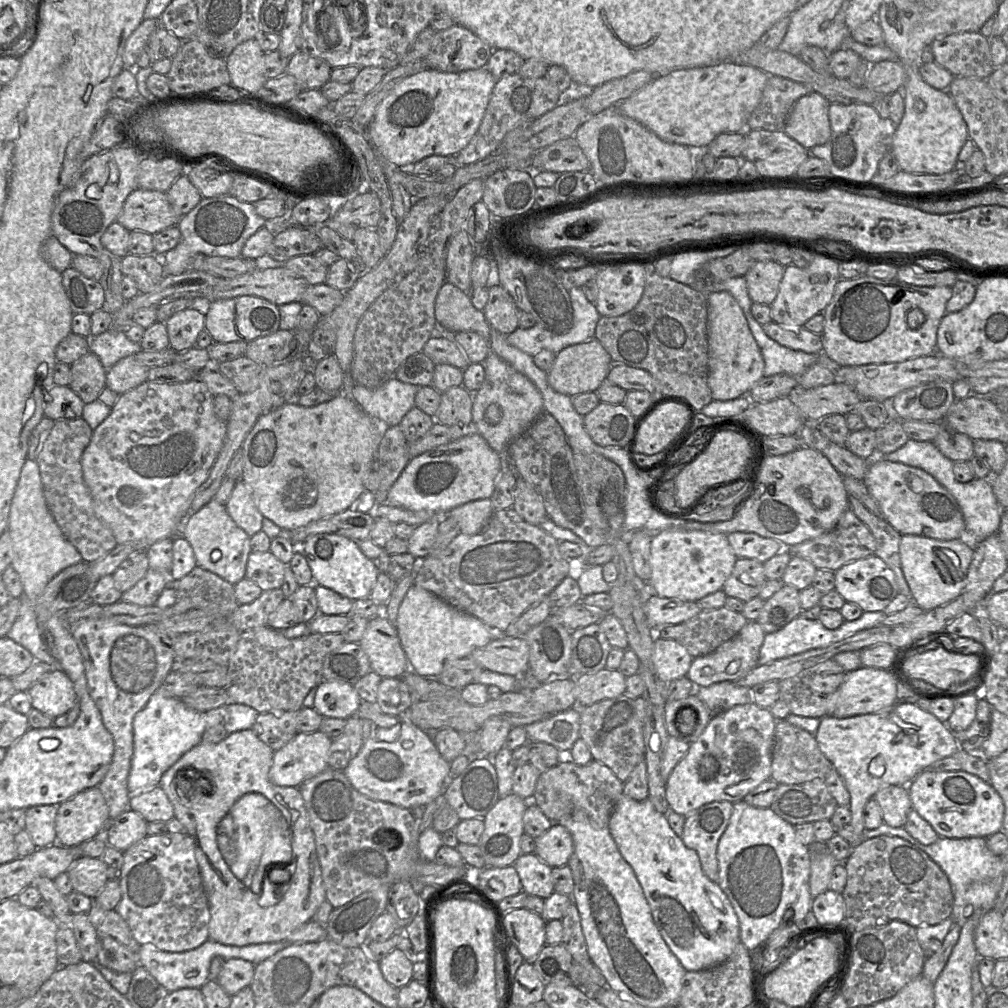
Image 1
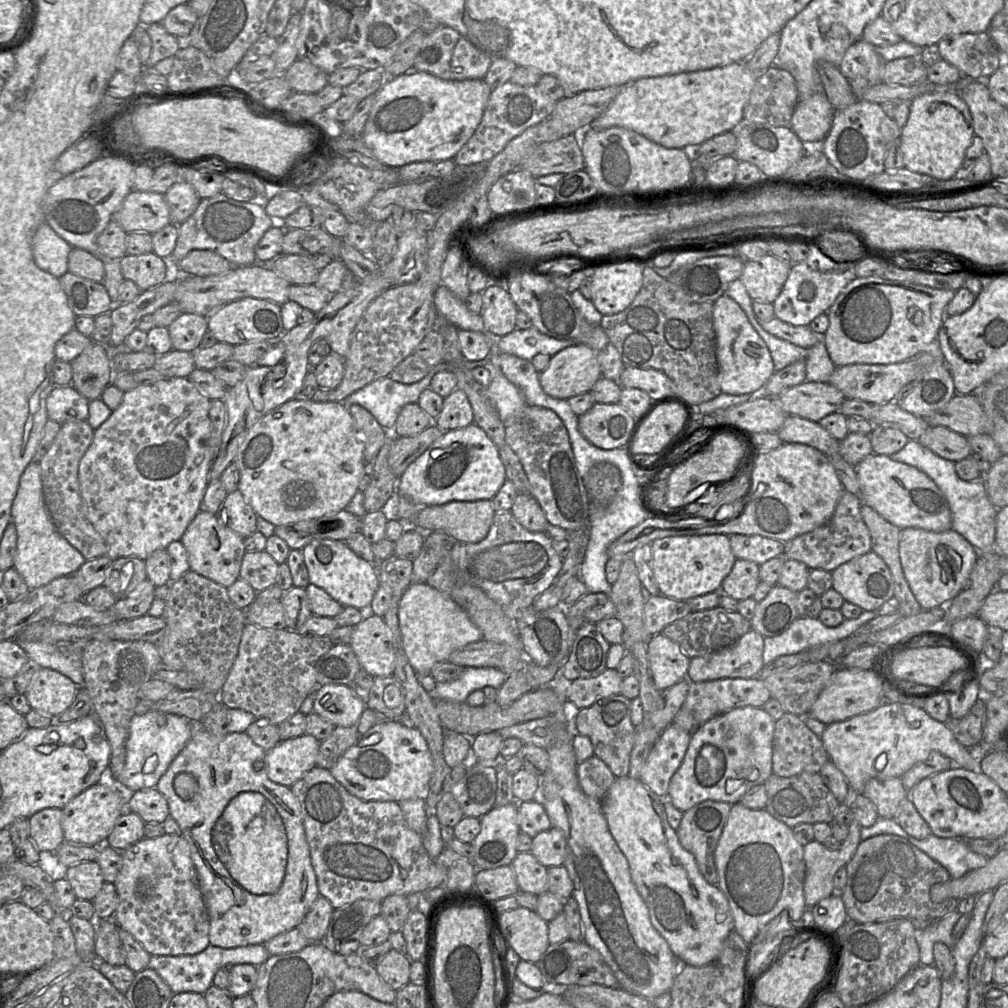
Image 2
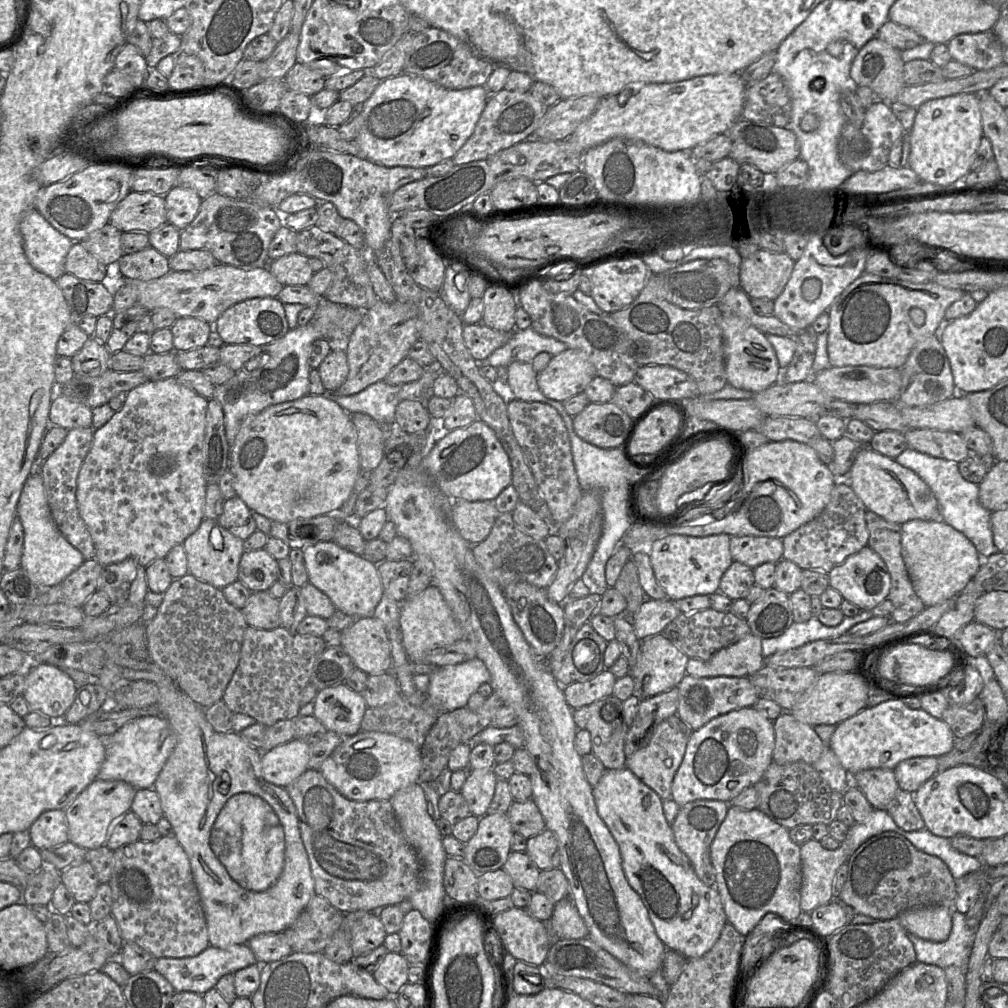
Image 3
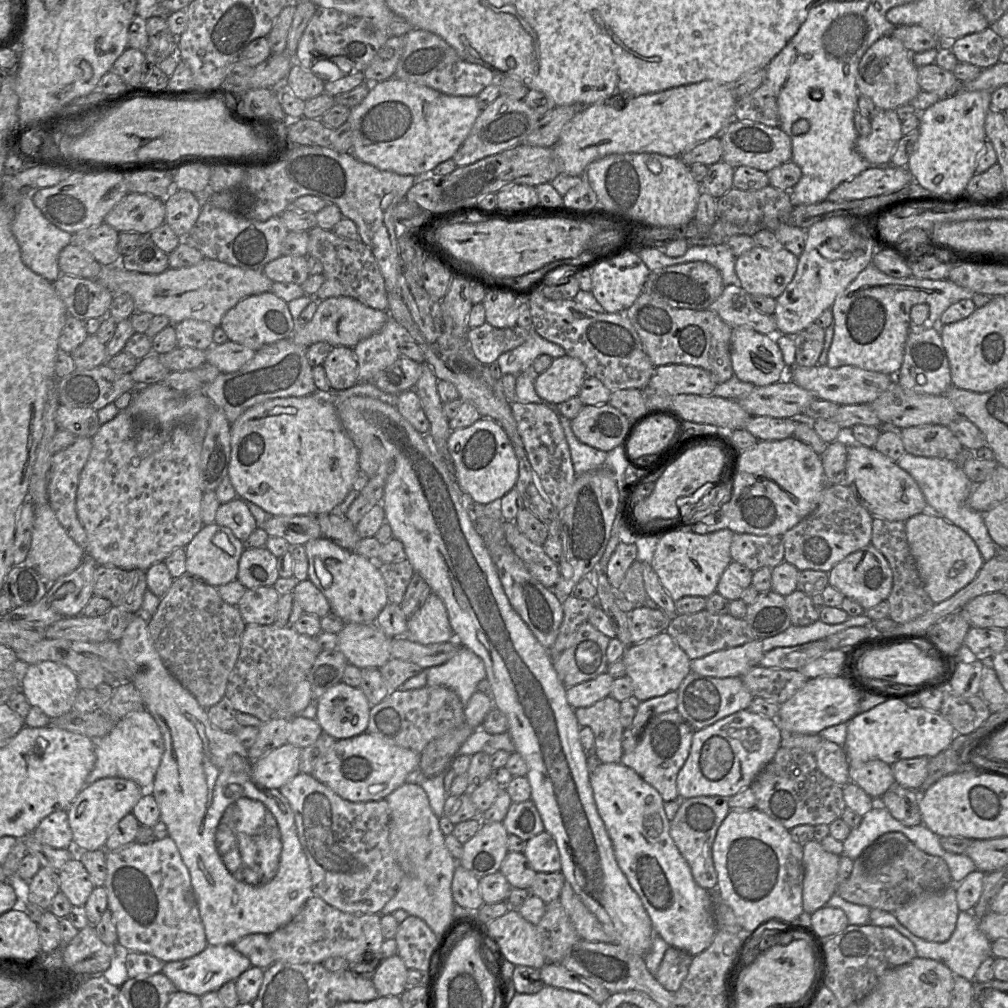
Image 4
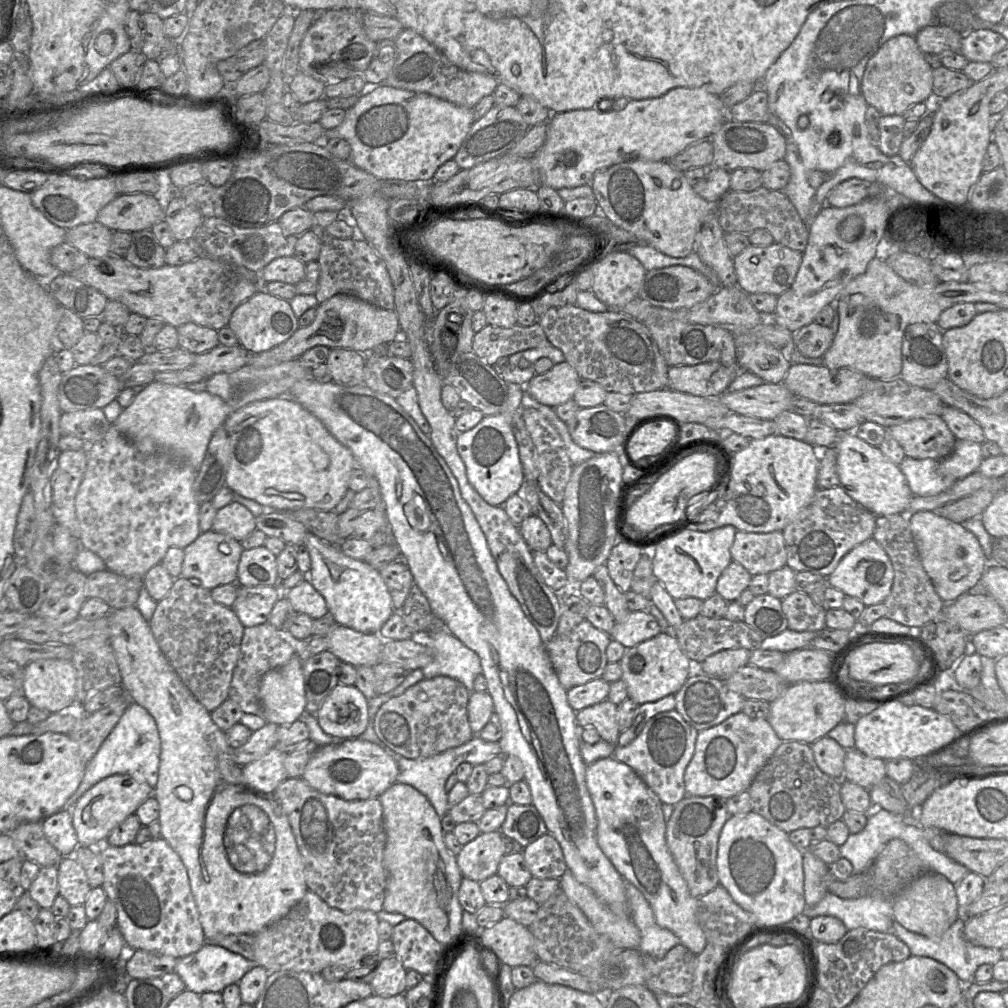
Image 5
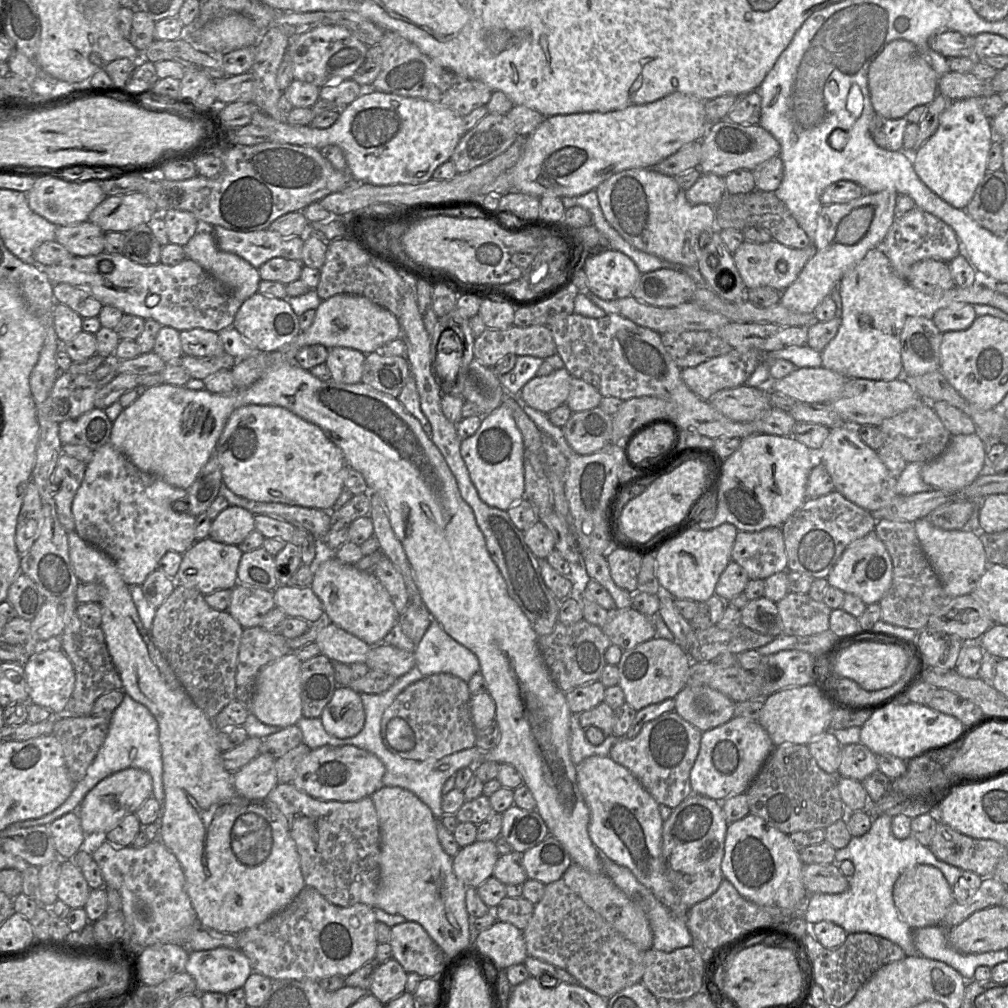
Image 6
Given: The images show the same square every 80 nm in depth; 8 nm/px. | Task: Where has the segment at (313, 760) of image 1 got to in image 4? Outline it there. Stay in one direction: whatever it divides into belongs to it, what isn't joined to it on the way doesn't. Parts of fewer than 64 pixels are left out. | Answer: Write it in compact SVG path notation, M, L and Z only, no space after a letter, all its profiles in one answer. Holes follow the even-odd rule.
M289 743L253 761L252 779L268 789L280 789L299 774L301 750Z

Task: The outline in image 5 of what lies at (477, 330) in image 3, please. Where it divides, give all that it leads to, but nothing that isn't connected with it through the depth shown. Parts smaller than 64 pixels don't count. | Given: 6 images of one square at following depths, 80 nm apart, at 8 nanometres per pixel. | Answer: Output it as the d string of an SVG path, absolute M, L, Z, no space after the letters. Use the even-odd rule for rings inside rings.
M538 322L527 327L516 324L511 328L488 324L475 333L472 351L491 366L502 357L546 345L552 344Z

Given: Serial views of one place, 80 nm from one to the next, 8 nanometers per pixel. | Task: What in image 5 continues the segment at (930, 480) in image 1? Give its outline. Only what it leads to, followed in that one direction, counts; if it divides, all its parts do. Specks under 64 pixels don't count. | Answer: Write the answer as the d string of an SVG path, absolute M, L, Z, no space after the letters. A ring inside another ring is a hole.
M854 432L840 433L834 448L840 486L851 498L876 516L908 514L913 494L899 465L885 457L878 447L858 438Z

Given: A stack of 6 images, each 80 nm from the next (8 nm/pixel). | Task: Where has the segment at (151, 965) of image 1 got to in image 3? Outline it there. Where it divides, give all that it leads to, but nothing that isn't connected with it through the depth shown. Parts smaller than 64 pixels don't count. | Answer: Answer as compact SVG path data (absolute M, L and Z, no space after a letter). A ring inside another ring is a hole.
M247 944L232 945L228 948L208 946L196 956L184 958L159 958L154 970L164 976L176 992L190 991L203 995L215 987L218 980L225 974L256 964L257 959Z

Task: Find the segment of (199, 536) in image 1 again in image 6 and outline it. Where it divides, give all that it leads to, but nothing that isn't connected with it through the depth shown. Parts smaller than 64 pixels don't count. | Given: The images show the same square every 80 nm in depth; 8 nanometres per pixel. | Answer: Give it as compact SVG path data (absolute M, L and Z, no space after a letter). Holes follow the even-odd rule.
M210 537L196 541L185 553L174 579L176 585L195 588L203 595L217 590L233 589L238 583L238 566L243 552L237 545L214 541Z

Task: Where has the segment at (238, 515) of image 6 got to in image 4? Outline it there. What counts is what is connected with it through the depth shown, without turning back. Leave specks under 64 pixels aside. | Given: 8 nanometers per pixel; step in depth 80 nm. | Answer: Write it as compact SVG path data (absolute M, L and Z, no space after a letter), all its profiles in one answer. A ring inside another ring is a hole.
M241 498L221 504L216 513L215 523L230 529L240 541L246 540L258 527L255 518Z

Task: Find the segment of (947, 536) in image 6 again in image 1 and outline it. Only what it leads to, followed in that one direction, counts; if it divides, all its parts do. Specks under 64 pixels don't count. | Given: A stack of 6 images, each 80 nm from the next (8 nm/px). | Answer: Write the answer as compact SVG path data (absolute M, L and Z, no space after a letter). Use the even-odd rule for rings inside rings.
M901 535L899 544L901 569L913 601L922 610L944 605L959 596L973 557L973 545L964 537L940 540L921 535Z

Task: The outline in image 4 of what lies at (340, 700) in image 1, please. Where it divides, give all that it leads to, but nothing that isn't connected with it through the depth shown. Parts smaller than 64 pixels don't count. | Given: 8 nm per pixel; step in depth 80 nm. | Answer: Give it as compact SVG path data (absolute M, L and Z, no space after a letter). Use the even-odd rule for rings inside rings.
M339 682L315 703L316 720L323 733L339 740L367 732L371 706L359 687Z

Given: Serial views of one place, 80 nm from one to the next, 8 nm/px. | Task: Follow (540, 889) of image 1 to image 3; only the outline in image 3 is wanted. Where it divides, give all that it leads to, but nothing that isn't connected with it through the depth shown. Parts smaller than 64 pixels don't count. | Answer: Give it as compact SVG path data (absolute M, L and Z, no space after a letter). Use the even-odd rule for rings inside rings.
M511 851L503 865L515 888L535 892L538 888L538 879L541 870L525 852Z

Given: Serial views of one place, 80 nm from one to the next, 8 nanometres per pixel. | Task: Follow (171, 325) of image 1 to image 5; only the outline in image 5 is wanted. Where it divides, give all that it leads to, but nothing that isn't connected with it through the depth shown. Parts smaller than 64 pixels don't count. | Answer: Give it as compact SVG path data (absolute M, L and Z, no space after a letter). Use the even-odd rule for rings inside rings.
M186 323L176 329L179 348L196 355L203 354L219 345L218 332L213 328Z

